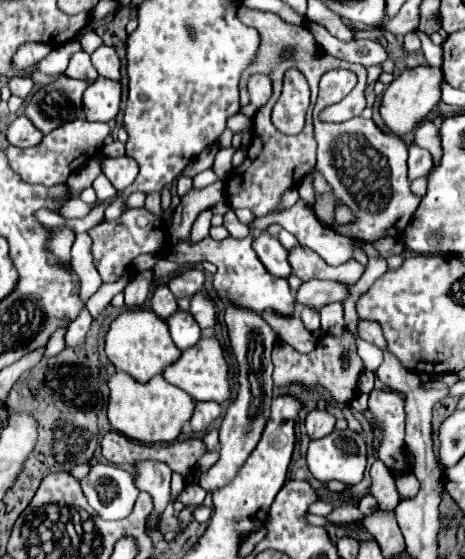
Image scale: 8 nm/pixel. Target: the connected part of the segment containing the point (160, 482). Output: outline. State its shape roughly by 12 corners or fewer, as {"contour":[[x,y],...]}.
{"contour":[[138,462],[136,488],[154,498],[148,530],[158,530],[168,506],[172,470],[164,462]]}

